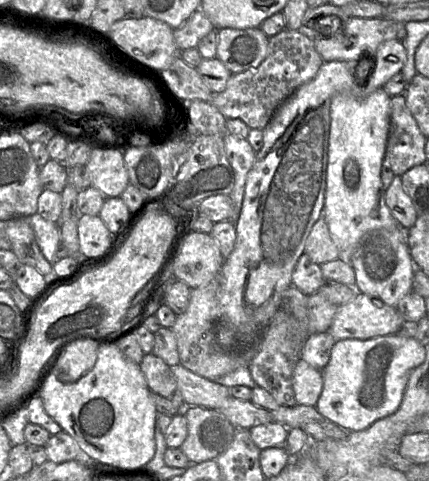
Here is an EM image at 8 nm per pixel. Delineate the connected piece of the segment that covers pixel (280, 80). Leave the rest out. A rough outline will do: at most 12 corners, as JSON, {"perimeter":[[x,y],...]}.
{"perimeter":[[297,30],[269,37],[258,67],[232,74],[212,103],[264,129],[323,64]]}

